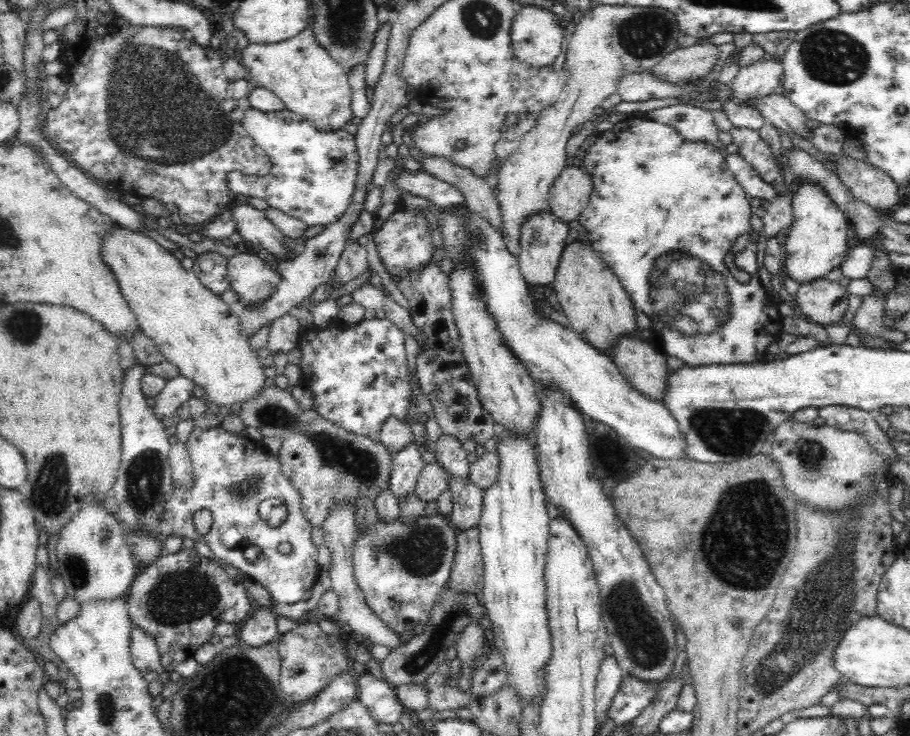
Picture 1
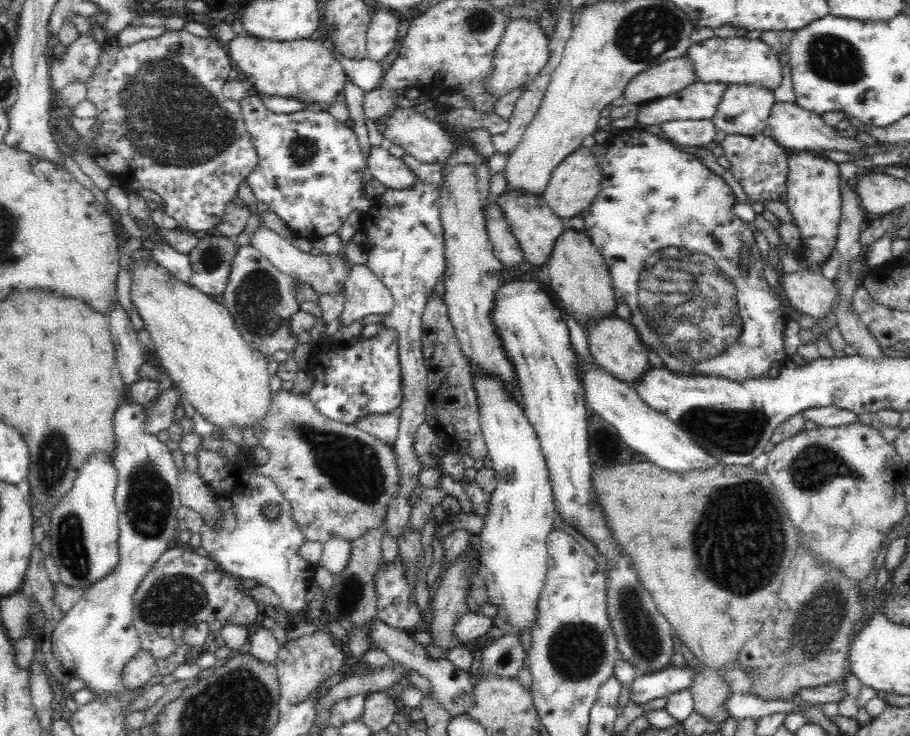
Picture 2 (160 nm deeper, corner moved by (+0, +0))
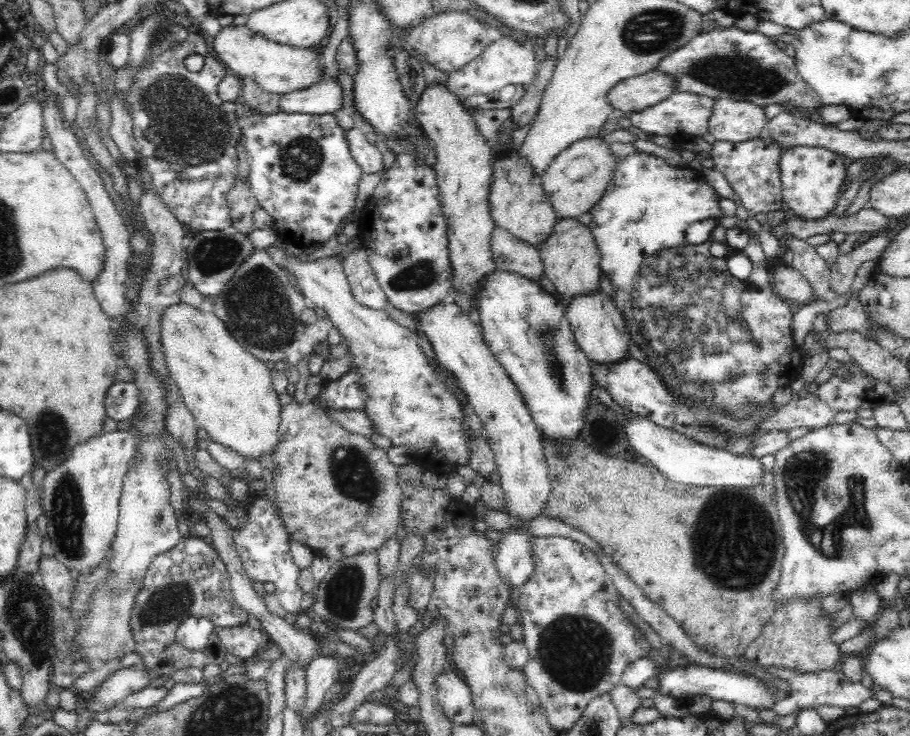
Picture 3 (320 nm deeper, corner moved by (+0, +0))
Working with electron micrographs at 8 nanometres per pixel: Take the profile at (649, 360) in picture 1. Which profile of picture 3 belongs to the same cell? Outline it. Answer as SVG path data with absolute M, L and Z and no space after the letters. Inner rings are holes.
M601 289L598 292L584 292L574 298L570 298L568 306L565 308L565 317L570 323L578 346L585 352L591 362L600 364L614 364L616 360L622 360L628 356L628 344L631 342L626 321L618 307L614 304L613 298L604 293Z

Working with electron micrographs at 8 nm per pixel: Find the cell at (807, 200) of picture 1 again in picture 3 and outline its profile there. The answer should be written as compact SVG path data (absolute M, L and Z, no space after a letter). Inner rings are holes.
M790 146L782 149L778 166L783 202L789 213L801 219L820 219L831 214L838 200L838 194L842 192L840 186L844 183L847 164L842 161L843 157L823 146Z

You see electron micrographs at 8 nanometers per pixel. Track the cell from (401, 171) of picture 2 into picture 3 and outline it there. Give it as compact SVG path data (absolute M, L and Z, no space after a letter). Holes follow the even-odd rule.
M358 128L346 130L346 143L362 174L374 174L382 170L382 154L376 146L368 143L365 134Z

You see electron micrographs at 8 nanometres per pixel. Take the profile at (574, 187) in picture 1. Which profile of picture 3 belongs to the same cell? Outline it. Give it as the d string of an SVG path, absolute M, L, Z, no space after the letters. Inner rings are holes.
M600 136L577 140L563 148L542 173L542 186L549 196L557 217L577 219L592 210L603 197L614 178L617 162L620 160L612 151L610 144Z

